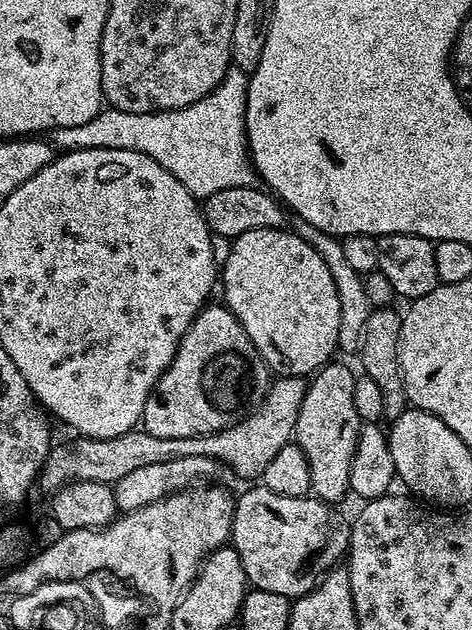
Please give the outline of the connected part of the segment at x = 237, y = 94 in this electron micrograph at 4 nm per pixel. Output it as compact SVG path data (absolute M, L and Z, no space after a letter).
M237 66L227 68L225 77L201 101L193 101L181 109L125 113L107 105L85 125L58 127L49 133L52 147L64 151L81 149L129 149L153 157L161 169L169 169L185 189L202 201L221 189L254 187L257 183L255 166L247 149L247 90L248 72Z

